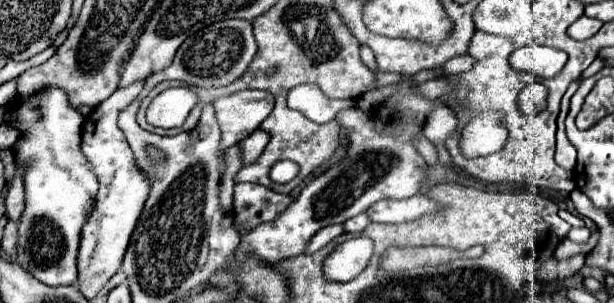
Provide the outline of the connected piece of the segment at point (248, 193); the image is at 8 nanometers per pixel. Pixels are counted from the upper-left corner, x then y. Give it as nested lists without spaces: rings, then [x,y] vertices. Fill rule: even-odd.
[[[235,184],[233,218],[235,230],[245,236],[255,226],[275,220],[293,202],[293,196],[277,194],[257,184]]]

